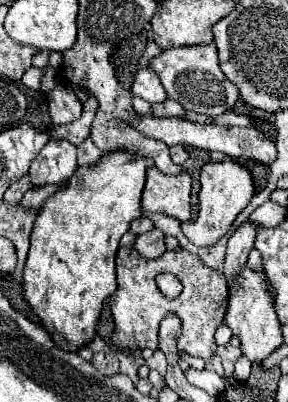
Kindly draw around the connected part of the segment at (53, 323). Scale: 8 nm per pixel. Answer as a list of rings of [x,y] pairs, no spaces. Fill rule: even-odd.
[[[107,153],[99,165],[77,167],[67,185],[41,207],[41,213],[33,223],[31,249],[23,269],[23,297],[41,319],[55,347],[73,347],[69,351],[79,351],[79,347],[93,341],[103,301],[117,289],[115,255],[119,239],[129,231],[129,223],[141,217],[141,191],[145,171],[151,165],[153,161],[147,161],[147,157],[135,157],[133,153]]]

